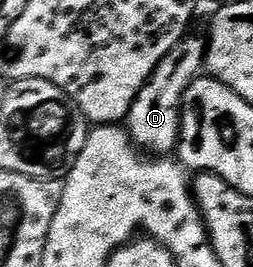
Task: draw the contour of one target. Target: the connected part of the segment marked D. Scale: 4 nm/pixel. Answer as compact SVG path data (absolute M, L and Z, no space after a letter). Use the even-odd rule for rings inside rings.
M205 37L183 38L176 44L176 48L172 48L172 52L168 52L168 56L164 56L164 60L160 60L144 88L140 88L126 117L124 129L134 141L134 145L147 155L170 156L177 151L182 127L182 97L187 87L203 73L207 45Z

